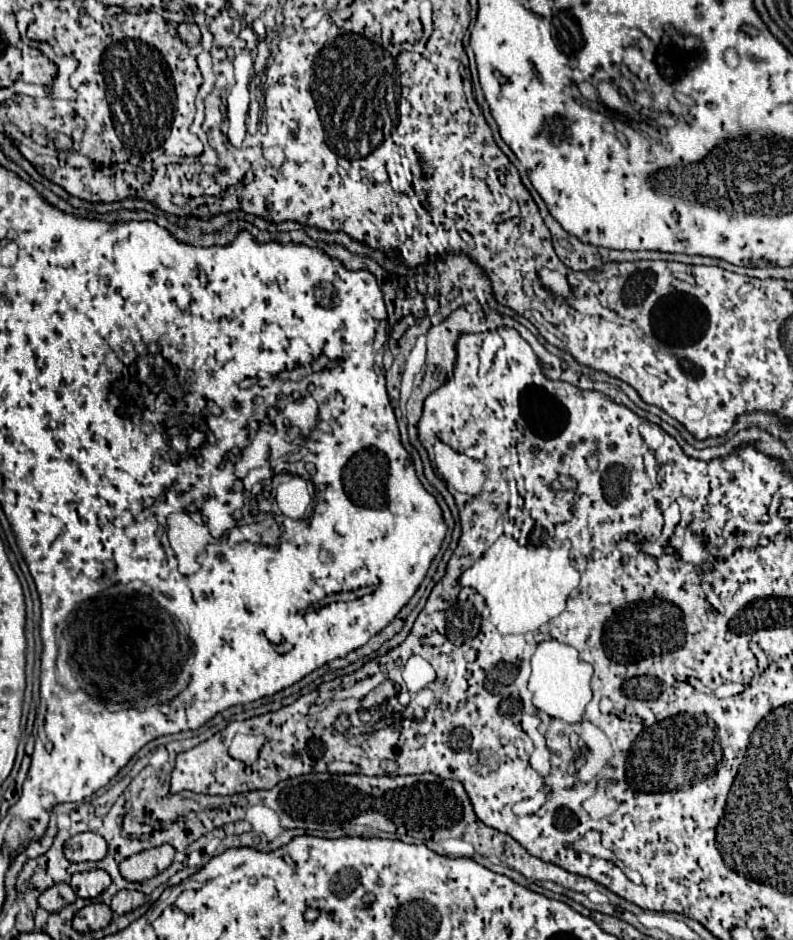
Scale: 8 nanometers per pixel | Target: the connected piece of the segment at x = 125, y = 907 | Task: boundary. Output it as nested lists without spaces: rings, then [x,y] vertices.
[[[119,890],[111,900],[111,910],[117,914],[131,912],[145,902],[145,894],[137,890]]]

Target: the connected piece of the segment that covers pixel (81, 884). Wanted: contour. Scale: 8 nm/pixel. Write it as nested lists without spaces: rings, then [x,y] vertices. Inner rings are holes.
[[[89,870],[89,872],[73,874],[69,884],[71,884],[71,888],[75,890],[77,896],[95,898],[111,884],[111,878],[105,870]]]

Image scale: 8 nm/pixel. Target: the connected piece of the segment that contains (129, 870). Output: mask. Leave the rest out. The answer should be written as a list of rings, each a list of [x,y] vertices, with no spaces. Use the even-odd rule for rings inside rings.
[[[163,844],[125,858],[119,864],[119,870],[125,880],[143,882],[163,872],[173,862],[173,856],[175,856],[175,848],[171,844]]]

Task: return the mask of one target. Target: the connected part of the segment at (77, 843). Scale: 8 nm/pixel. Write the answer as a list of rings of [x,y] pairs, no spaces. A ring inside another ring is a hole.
[[[81,832],[65,842],[65,858],[71,862],[101,860],[107,854],[107,842],[95,832]]]

